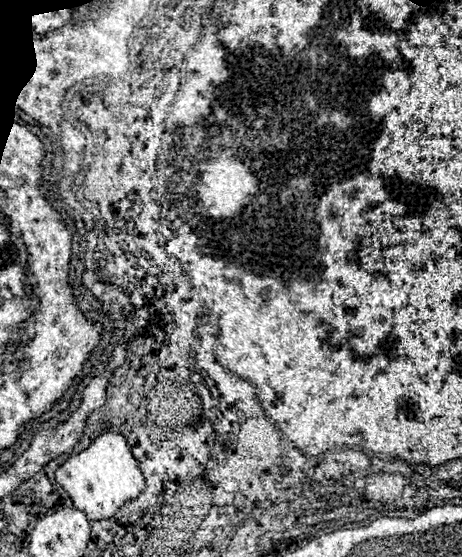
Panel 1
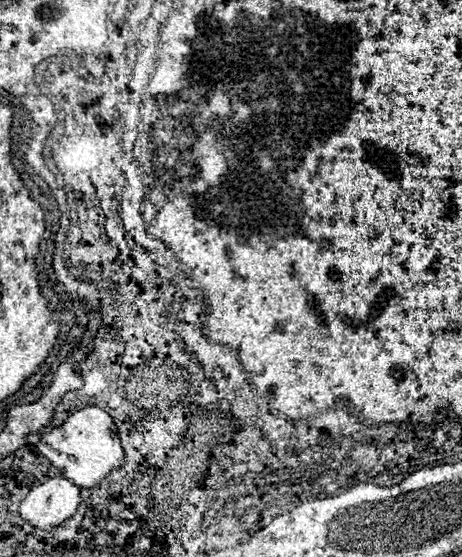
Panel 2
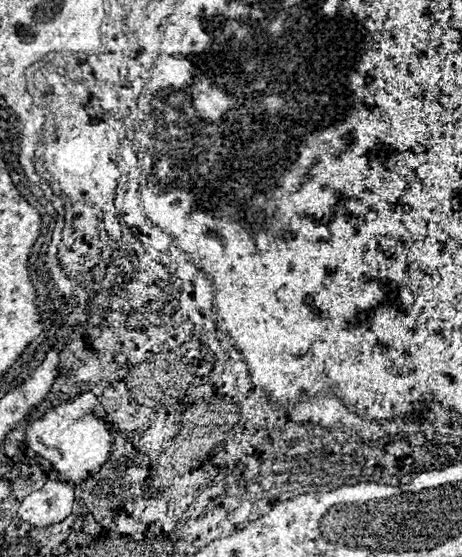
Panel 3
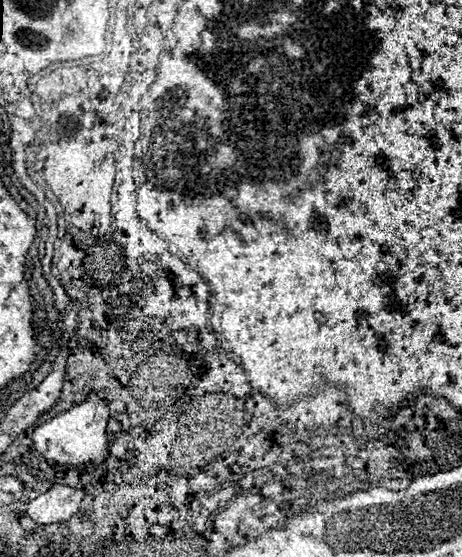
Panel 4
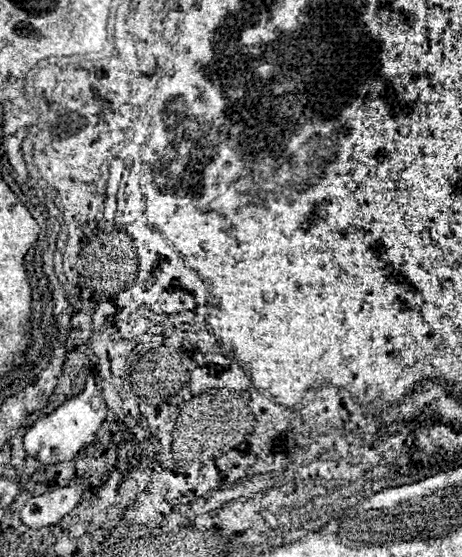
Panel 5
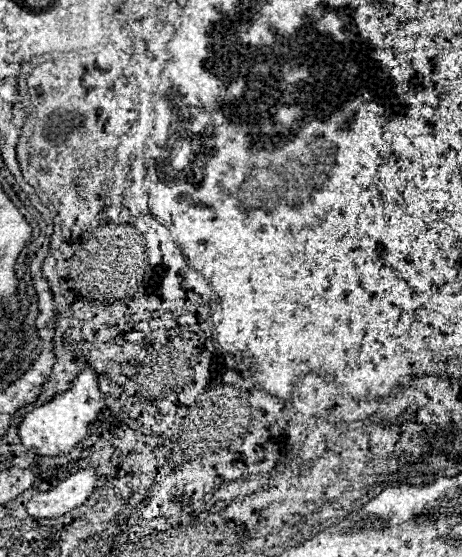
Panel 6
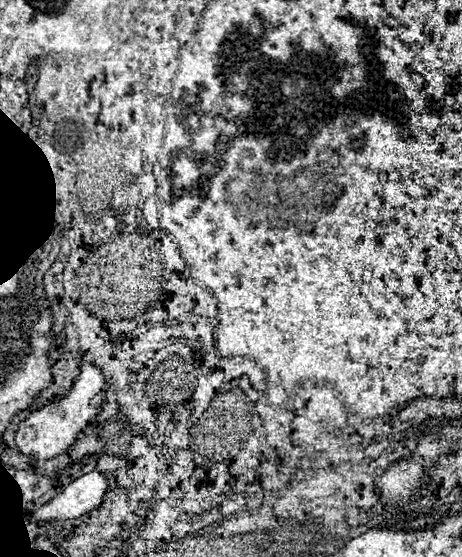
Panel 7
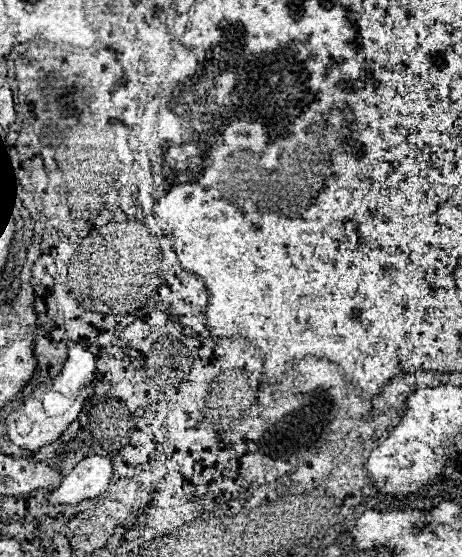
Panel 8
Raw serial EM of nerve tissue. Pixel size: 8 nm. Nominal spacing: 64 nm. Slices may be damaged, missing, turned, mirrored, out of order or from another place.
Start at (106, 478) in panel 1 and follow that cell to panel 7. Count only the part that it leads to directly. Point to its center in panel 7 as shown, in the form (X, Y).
(50, 431)

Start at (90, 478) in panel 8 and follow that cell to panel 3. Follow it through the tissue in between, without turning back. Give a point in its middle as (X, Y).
(52, 505)

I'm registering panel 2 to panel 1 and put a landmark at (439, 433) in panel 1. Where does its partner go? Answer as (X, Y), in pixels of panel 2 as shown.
(425, 397)

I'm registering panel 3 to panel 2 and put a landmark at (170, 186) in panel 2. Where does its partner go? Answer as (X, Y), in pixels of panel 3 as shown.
(165, 177)

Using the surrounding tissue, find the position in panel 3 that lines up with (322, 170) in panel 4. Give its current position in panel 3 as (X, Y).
(317, 167)

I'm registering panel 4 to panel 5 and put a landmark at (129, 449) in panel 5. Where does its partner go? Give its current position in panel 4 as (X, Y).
(133, 450)

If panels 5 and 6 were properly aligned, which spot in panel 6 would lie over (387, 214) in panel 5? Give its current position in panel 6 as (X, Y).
(393, 215)

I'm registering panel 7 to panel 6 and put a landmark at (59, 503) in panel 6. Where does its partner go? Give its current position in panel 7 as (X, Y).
(61, 511)

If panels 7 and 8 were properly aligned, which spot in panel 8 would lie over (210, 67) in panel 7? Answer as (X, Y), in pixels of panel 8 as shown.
(198, 58)

